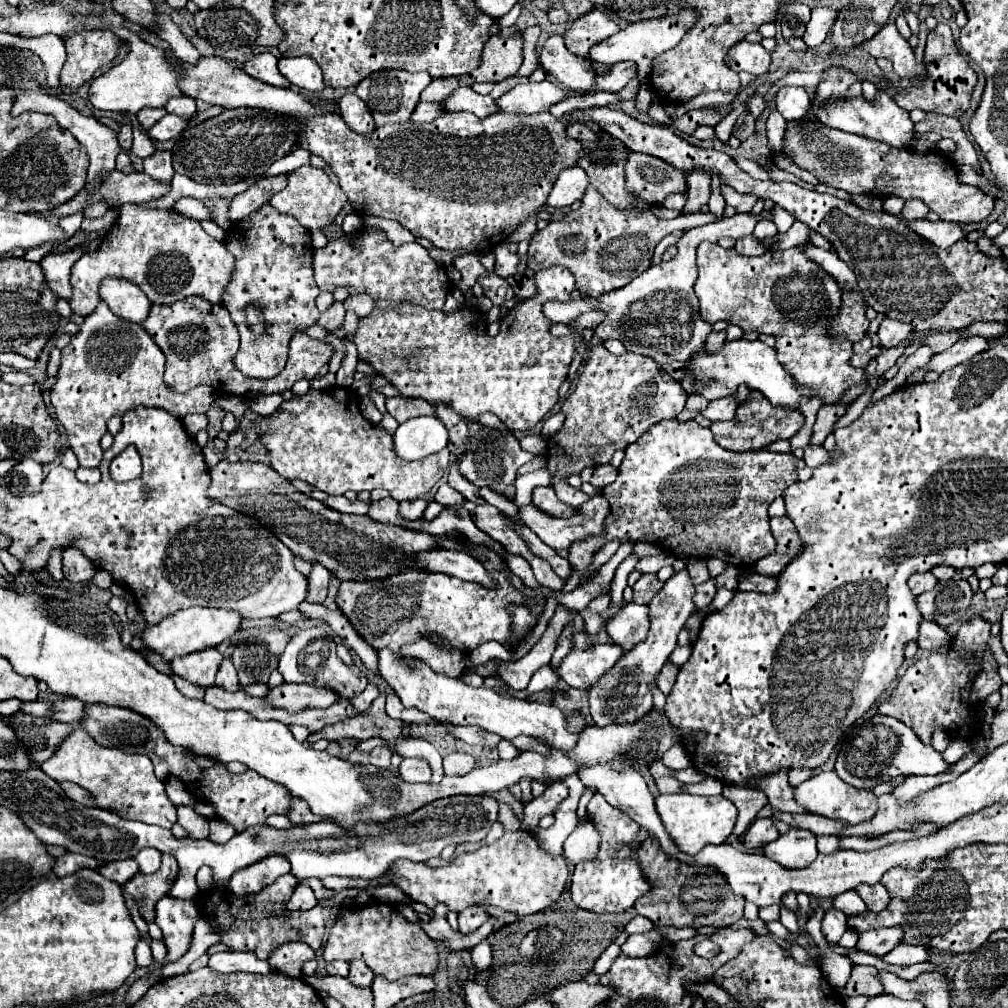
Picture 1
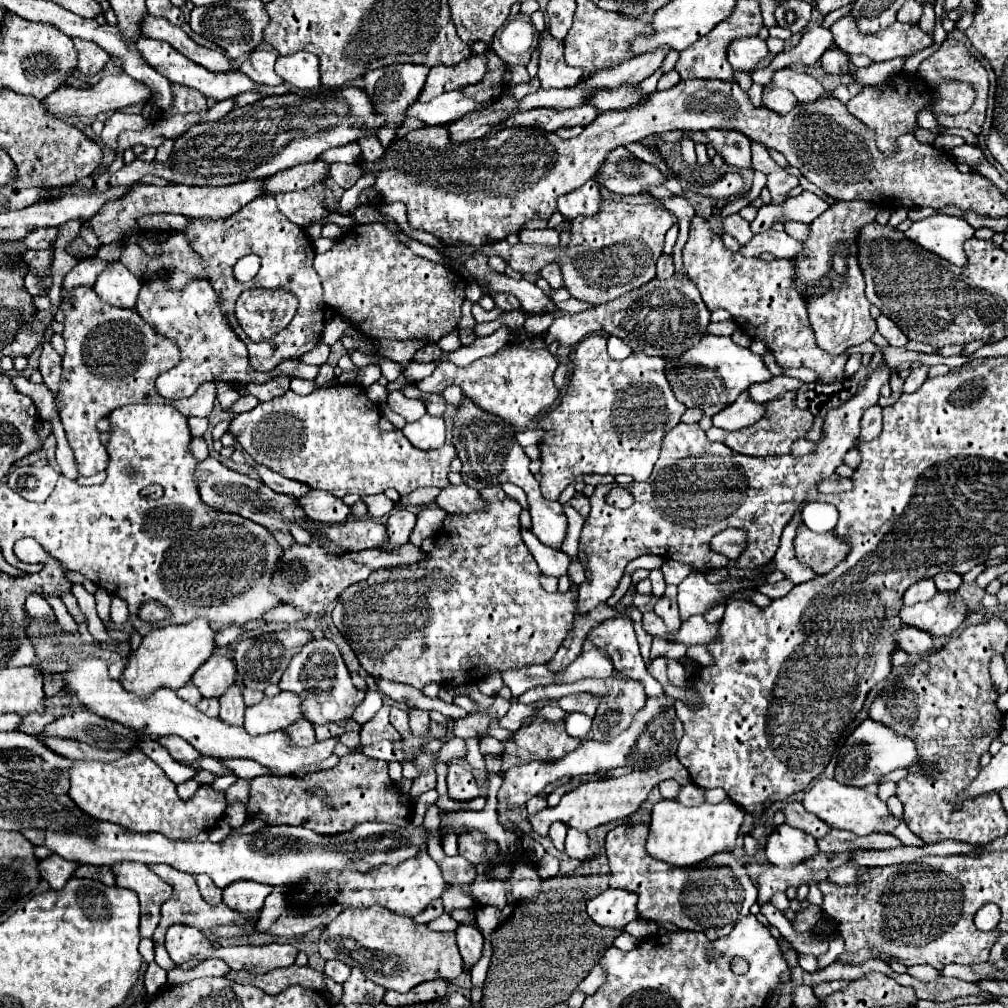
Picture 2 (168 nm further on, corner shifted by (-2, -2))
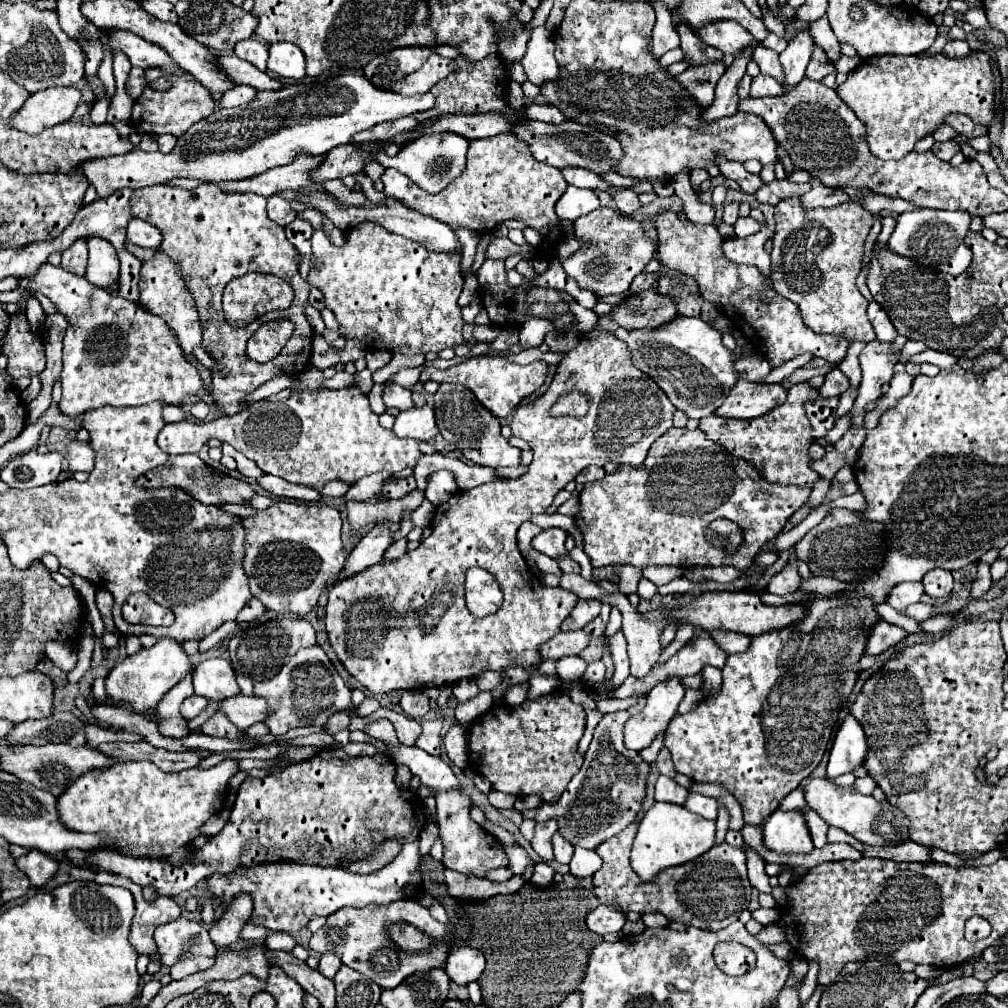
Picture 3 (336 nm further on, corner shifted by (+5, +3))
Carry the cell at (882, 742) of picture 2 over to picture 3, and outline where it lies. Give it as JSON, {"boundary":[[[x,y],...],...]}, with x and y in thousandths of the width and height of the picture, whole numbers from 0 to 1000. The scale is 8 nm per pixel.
{"boundary":[[[841,708],[827,732],[823,754],[821,754],[821,772],[829,772],[833,768],[845,766],[859,752],[861,740],[857,732],[855,720],[849,716],[845,708]]]}

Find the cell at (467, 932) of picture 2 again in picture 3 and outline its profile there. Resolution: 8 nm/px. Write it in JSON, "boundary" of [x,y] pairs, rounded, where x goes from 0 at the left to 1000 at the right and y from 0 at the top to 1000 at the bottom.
{"boundary":[[[450,938],[446,942],[446,948],[440,958],[442,966],[446,968],[448,974],[454,978],[462,978],[466,974],[472,974],[478,964],[480,964],[480,948],[476,942],[466,940],[466,938]]]}

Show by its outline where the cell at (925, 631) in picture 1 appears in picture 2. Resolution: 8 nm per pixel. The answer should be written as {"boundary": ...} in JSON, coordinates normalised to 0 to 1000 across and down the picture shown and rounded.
{"boundary":[[[896,622],[890,628],[890,638],[892,638],[892,644],[898,644],[900,648],[918,650],[926,644],[926,630],[910,622]]]}

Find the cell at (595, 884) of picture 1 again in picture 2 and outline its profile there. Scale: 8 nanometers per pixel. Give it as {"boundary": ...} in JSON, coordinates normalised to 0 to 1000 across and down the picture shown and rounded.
{"boundary":[[[602,880],[598,886],[582,892],[582,906],[596,920],[618,922],[624,914],[632,912],[632,886]]]}

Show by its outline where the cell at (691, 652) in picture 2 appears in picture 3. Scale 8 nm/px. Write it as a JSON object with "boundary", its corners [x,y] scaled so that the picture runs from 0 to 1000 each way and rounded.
{"boundary":[[[700,661],[696,665],[696,671],[698,671],[698,681],[696,681],[698,690],[710,688],[714,685],[714,681],[716,681],[716,665],[706,663],[706,661]]]}

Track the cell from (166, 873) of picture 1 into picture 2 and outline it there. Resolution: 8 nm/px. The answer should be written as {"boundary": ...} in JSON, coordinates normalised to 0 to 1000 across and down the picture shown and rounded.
{"boundary":[[[120,855],[112,860],[116,878],[138,888],[140,896],[140,930],[150,930],[158,918],[158,902],[170,890],[172,880],[156,870],[146,858],[139,855]]]}

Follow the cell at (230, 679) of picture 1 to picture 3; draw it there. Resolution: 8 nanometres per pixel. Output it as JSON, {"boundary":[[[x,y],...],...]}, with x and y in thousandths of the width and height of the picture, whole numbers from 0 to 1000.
{"boundary":[[[212,708],[206,712],[206,716],[202,716],[202,720],[198,722],[200,728],[206,728],[206,730],[220,730],[220,732],[236,732],[238,730],[238,724],[226,714],[222,712],[220,708]]]}

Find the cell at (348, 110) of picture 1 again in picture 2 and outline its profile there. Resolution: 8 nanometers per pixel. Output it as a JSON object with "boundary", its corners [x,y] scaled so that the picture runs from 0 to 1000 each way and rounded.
{"boundary":[[[362,132],[354,142],[358,144],[358,150],[360,150],[362,158],[378,158],[378,154],[382,150],[372,132]]]}

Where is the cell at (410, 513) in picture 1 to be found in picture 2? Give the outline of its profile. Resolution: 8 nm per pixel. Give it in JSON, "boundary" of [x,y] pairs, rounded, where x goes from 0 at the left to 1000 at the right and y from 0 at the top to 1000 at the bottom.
{"boundary":[[[394,505],[386,517],[384,517],[384,527],[386,527],[386,543],[394,543],[398,539],[406,537],[406,531],[414,519],[414,511],[406,505]]]}

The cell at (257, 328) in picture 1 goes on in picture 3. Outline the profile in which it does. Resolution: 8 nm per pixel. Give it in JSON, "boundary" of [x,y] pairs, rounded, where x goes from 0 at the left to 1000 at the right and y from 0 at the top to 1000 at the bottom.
{"boundary":[[[260,270],[232,276],[222,286],[222,313],[232,325],[246,323],[252,315],[276,308],[276,278]]]}

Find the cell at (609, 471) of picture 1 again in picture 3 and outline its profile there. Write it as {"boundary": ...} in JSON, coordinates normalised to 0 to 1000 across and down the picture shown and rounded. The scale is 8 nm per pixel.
{"boundary":[[[583,462],[577,470],[573,470],[571,472],[571,478],[575,478],[575,480],[581,480],[581,478],[589,478],[589,476],[595,476],[595,474],[599,474],[599,464],[593,464],[593,462]]]}

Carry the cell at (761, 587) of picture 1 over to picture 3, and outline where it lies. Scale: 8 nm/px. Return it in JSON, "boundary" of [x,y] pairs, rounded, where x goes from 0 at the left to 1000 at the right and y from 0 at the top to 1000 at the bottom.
{"boundary":[[[790,554],[782,556],[782,560],[778,562],[776,567],[772,567],[764,577],[762,577],[762,587],[778,591],[778,589],[786,589],[794,583],[796,573],[792,569],[792,558]]]}

